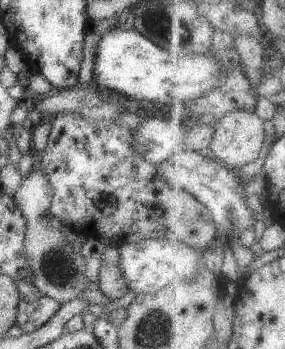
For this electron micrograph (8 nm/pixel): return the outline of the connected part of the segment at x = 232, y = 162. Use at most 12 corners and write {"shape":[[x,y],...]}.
{"shape":[[238,110],[212,121],[209,153],[237,171],[265,157],[265,119]]}

